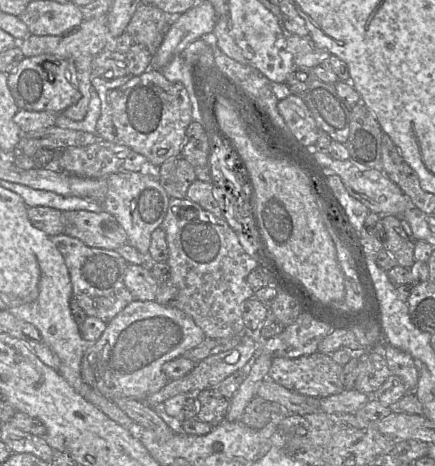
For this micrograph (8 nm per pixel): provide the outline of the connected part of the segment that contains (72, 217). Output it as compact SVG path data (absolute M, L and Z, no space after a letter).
M71 210L62 212L64 233L89 247L117 250L127 243L127 234L109 212Z

